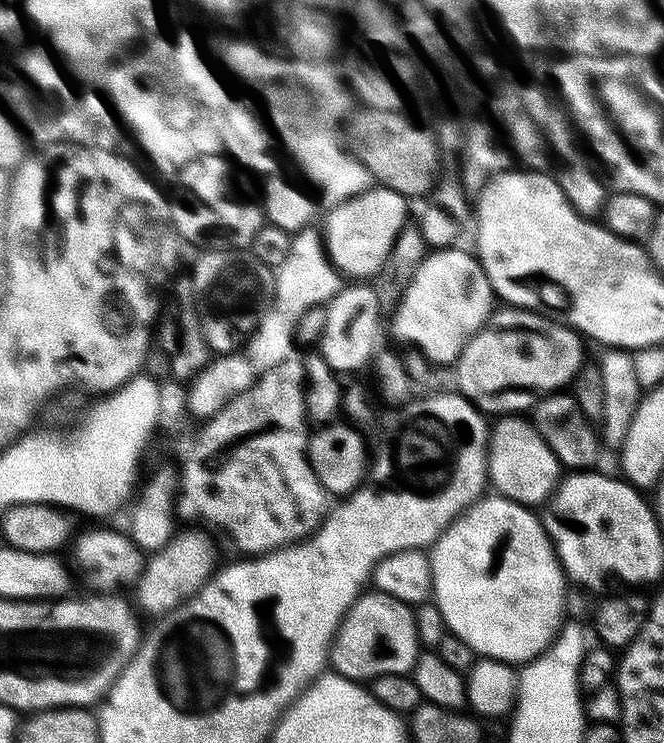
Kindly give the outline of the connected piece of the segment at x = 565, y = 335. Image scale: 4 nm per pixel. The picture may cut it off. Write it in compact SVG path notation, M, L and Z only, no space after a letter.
M508 306L503 310L505 312L500 312L500 310L492 312L487 323L476 336L470 338L464 351L454 363L457 384L455 387L459 395L466 397L485 414L491 414L491 412L520 414L531 409L534 396L528 392L547 394L567 389L569 387L567 384L579 374L580 367L584 364L585 341L575 328L569 328L568 325L559 324L557 320L541 313L529 312L523 308Z

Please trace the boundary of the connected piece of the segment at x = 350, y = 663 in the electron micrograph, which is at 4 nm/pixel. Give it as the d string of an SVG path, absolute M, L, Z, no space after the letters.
M368 590L357 596L345 614L336 632L336 639L332 641L330 664L348 680L370 682L382 674L411 673L421 651L413 609L384 592Z

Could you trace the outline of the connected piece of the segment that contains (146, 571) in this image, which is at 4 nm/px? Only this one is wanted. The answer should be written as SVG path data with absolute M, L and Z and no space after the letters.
M204 530L188 531L192 532L177 531L157 552L151 553L145 559L140 578L134 585L135 603L155 618L163 618L176 611L184 601L195 596L217 571L216 548L208 537L211 535Z

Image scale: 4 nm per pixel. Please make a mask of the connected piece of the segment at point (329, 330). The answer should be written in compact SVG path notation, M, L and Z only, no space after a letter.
M356 282L351 285L341 287L340 292L334 299L329 300L326 307L326 330L322 330L322 338L318 345L319 355L324 357L326 363L332 367L333 372L343 374L343 372L356 372L359 368L366 369L373 363L373 357L381 347L380 343L380 298L375 287L367 288L369 285L364 282Z

